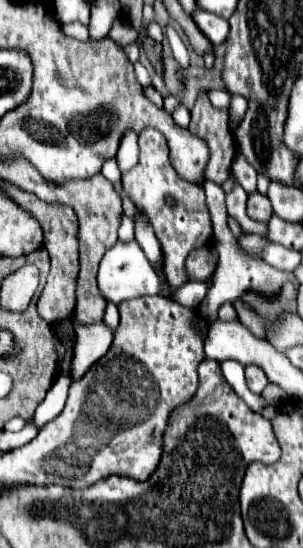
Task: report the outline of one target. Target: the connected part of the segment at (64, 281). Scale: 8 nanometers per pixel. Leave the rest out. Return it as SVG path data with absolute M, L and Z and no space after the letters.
M16 186L16 204L20 204L26 212L30 212L32 216L40 220L42 230L44 230L44 246L48 254L52 254L52 268L50 268L44 292L38 300L38 314L42 318L70 318L74 312L74 304L76 304L76 278L78 278L78 240L76 240L78 220L76 220L76 214L66 204L42 202L34 198L34 194L24 192L18 186Z

